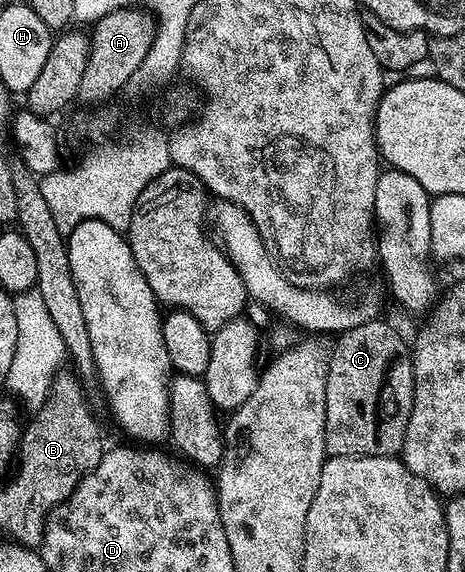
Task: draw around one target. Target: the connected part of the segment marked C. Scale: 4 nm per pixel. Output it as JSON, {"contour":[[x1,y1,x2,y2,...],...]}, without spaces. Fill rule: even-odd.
{"contour":[[378,316,372,317,366,322,357,324,353,328,342,331,334,339,333,345,331,346,331,359,329,360,329,376,325,380,325,448,327,449,327,454,333,458,358,458,361,454,370,454,372,453,372,448,374,444,375,436,375,420,376,414,378,412,378,396,381,392,382,384,385,379,388,377,387,374,387,365,395,358,395,350,399,350,403,346,403,338,390,326,387,322,382,322]]}

